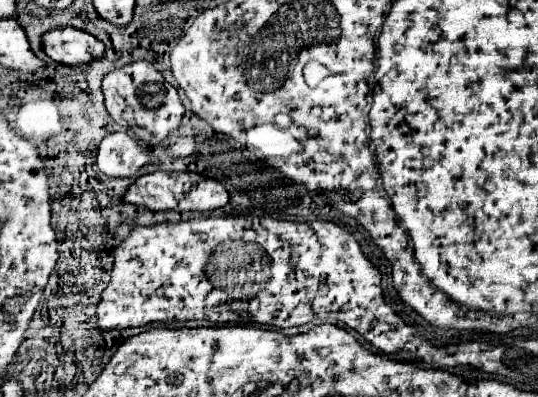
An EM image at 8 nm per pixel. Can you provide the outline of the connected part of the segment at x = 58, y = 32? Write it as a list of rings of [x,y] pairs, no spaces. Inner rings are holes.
[[[70,26],[46,32],[42,36],[42,48],[54,62],[72,68],[100,60],[106,54],[104,44],[98,38]]]

